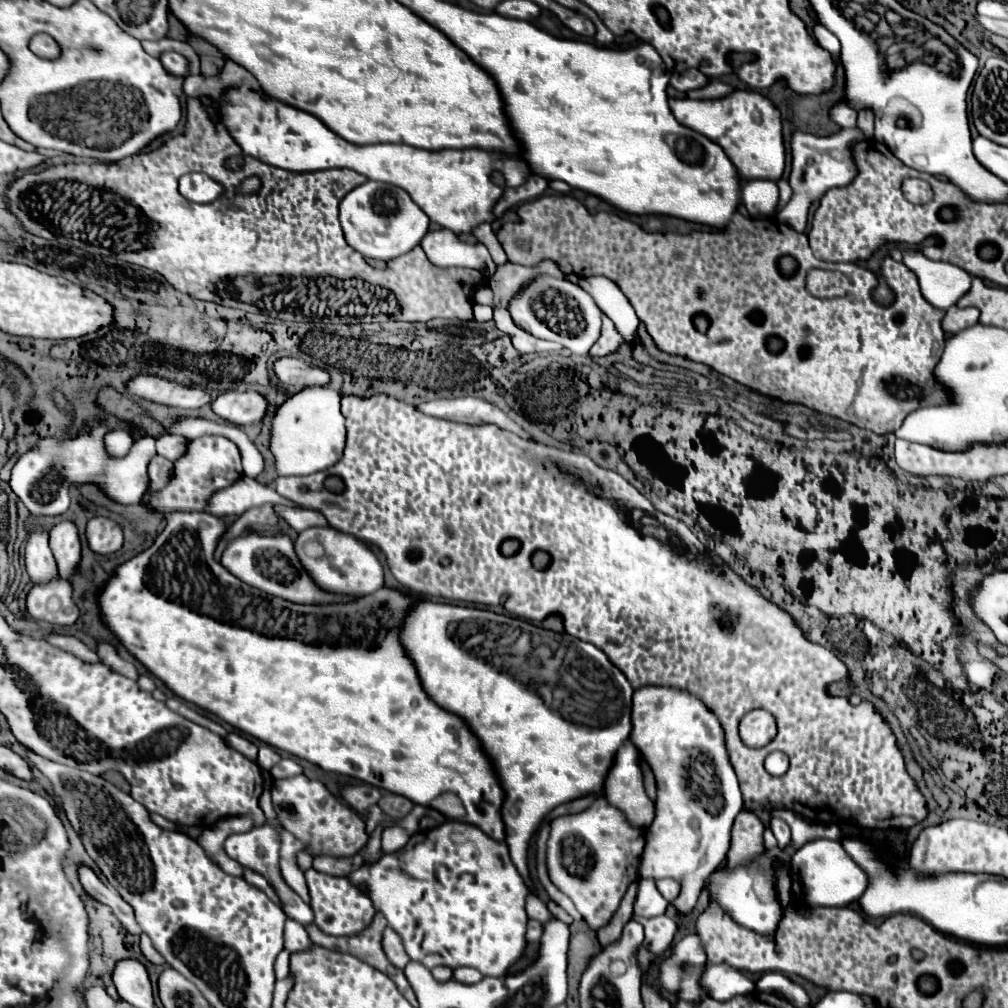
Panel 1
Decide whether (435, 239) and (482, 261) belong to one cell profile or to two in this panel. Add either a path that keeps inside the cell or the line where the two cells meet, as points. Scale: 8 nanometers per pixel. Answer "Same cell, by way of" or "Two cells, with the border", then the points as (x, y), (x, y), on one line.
Same cell, by way of (456, 253)

